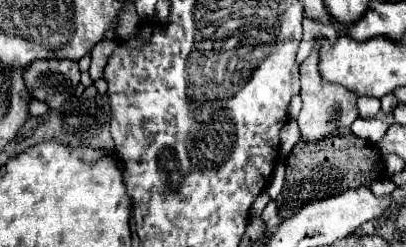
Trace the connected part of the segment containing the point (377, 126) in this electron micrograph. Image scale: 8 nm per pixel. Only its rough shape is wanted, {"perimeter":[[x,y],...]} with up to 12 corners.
{"perimeter":[[356,119],[352,133],[378,143],[390,125],[380,119]]}

